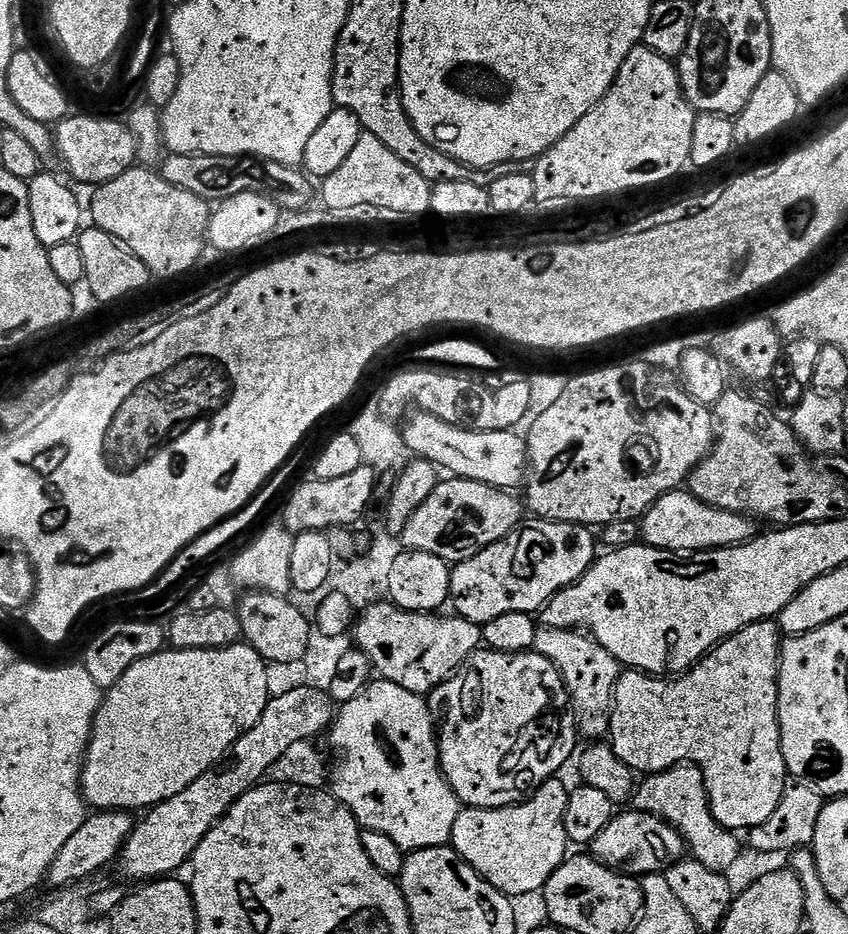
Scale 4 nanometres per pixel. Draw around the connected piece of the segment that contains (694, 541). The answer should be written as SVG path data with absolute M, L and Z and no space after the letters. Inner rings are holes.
M677 490L668 492L650 510L645 512L642 517L642 540L652 548L661 548L667 552L677 554L687 554L690 552L706 552L709 548L733 548L735 544L745 544L747 540L757 535L758 524L753 517L743 516L730 510L722 510L702 502L693 496L688 490Z

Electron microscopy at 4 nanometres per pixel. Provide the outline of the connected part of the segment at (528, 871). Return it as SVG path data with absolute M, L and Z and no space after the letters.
M553 778L523 802L508 808L461 807L450 847L505 896L517 898L539 893L569 855L570 841L564 825L568 794L562 782Z

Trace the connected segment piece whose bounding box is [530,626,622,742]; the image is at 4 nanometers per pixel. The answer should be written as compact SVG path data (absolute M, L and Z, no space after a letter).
M543 626L537 629L531 637L531 647L538 654L550 658L550 662L554 662L554 666L562 674L579 735L589 736L588 740L592 742L607 737L612 727L616 683L622 665L614 658L614 654L610 654L610 650L603 648L597 640L583 631Z

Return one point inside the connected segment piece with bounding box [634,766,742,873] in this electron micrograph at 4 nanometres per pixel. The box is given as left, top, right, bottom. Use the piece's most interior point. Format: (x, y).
(678, 795)

